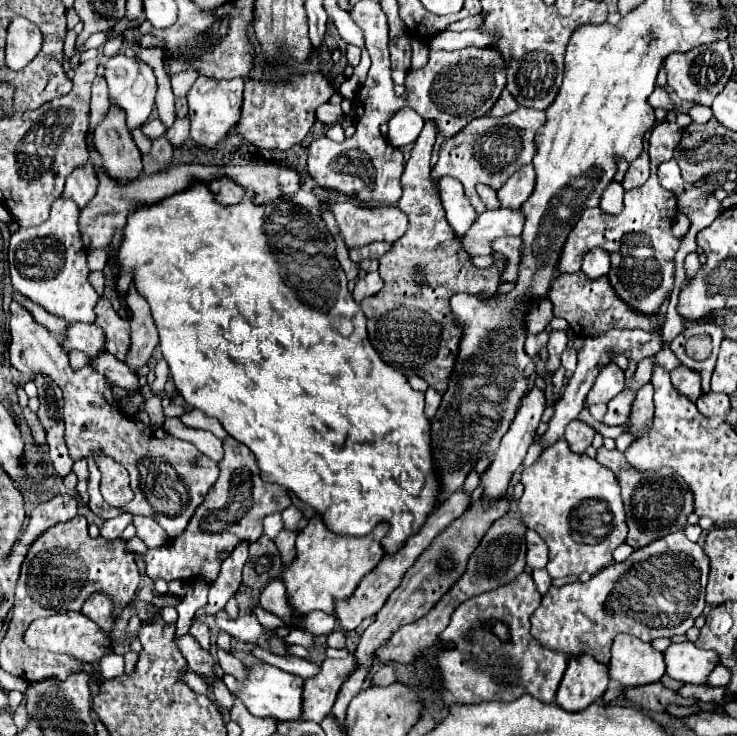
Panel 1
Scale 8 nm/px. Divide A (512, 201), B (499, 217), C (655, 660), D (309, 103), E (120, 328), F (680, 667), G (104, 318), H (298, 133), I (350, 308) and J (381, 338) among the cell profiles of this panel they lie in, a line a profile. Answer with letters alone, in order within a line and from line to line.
A
B
C
D H
E G
F
I
J

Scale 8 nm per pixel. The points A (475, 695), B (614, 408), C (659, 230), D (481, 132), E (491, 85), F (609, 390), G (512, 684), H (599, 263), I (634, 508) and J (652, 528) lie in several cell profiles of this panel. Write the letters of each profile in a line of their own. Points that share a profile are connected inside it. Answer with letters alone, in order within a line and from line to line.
A G
B
C
D
E
F
H
I J

